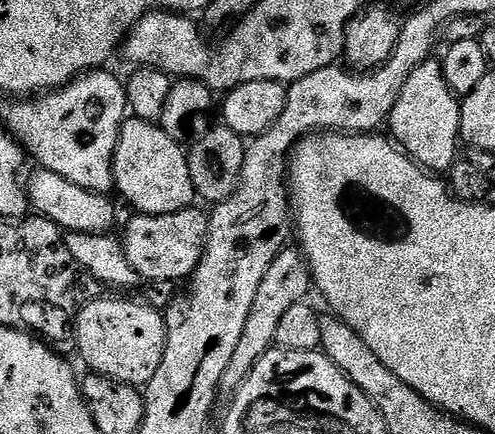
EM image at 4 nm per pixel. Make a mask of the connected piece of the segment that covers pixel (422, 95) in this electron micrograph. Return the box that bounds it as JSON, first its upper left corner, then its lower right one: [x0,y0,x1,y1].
[387,60,462,172]

